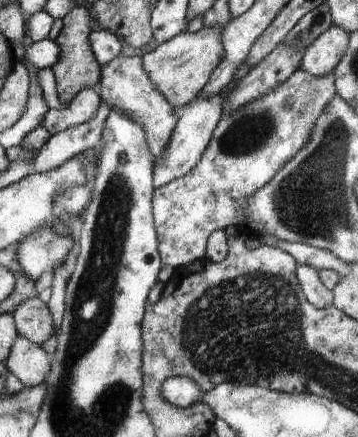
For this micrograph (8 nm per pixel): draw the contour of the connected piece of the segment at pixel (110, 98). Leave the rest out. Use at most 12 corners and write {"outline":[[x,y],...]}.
{"outline":[[140,56],[100,65],[96,89],[108,111],[142,125],[154,157],[178,117]]}

